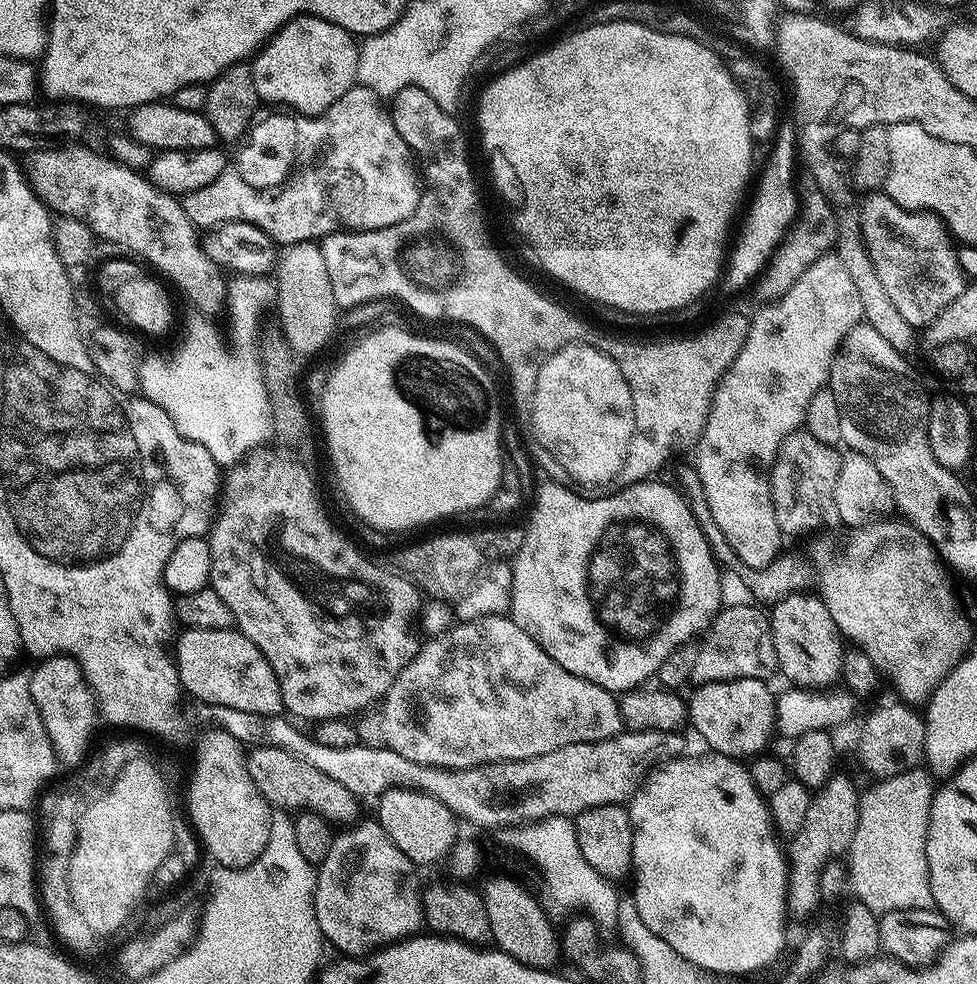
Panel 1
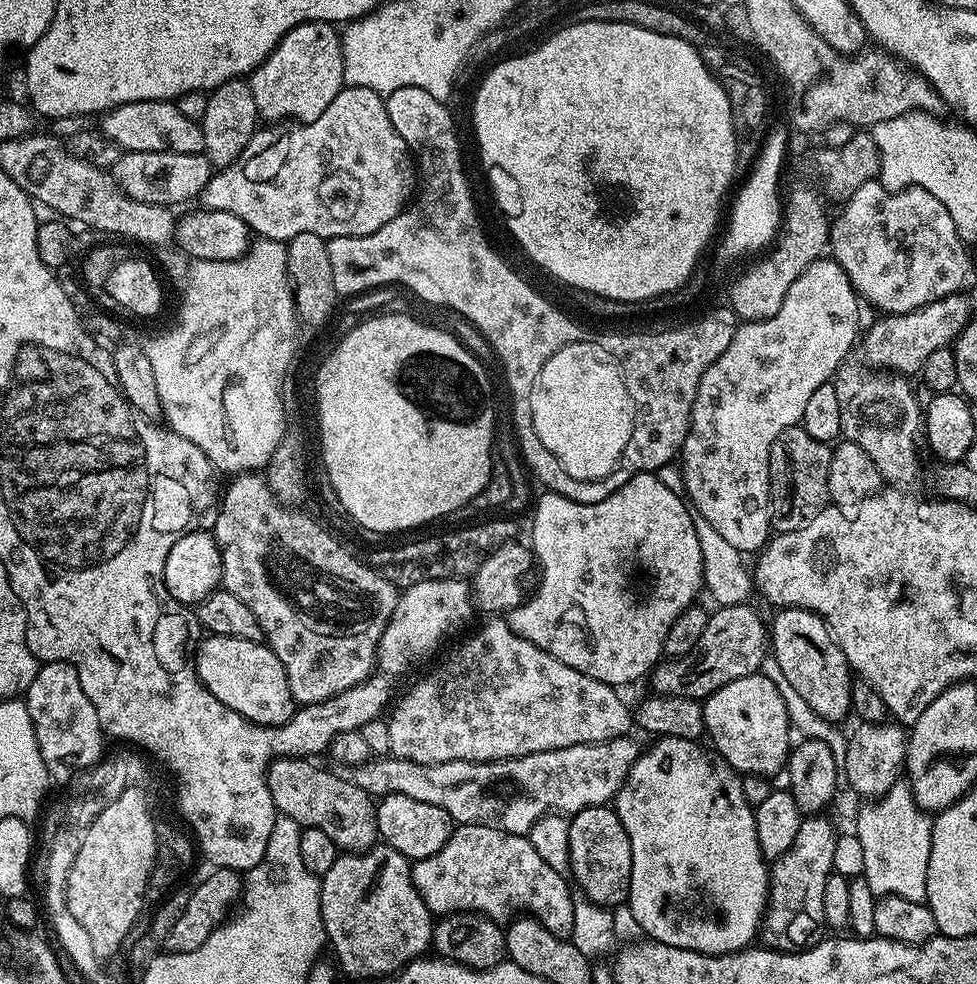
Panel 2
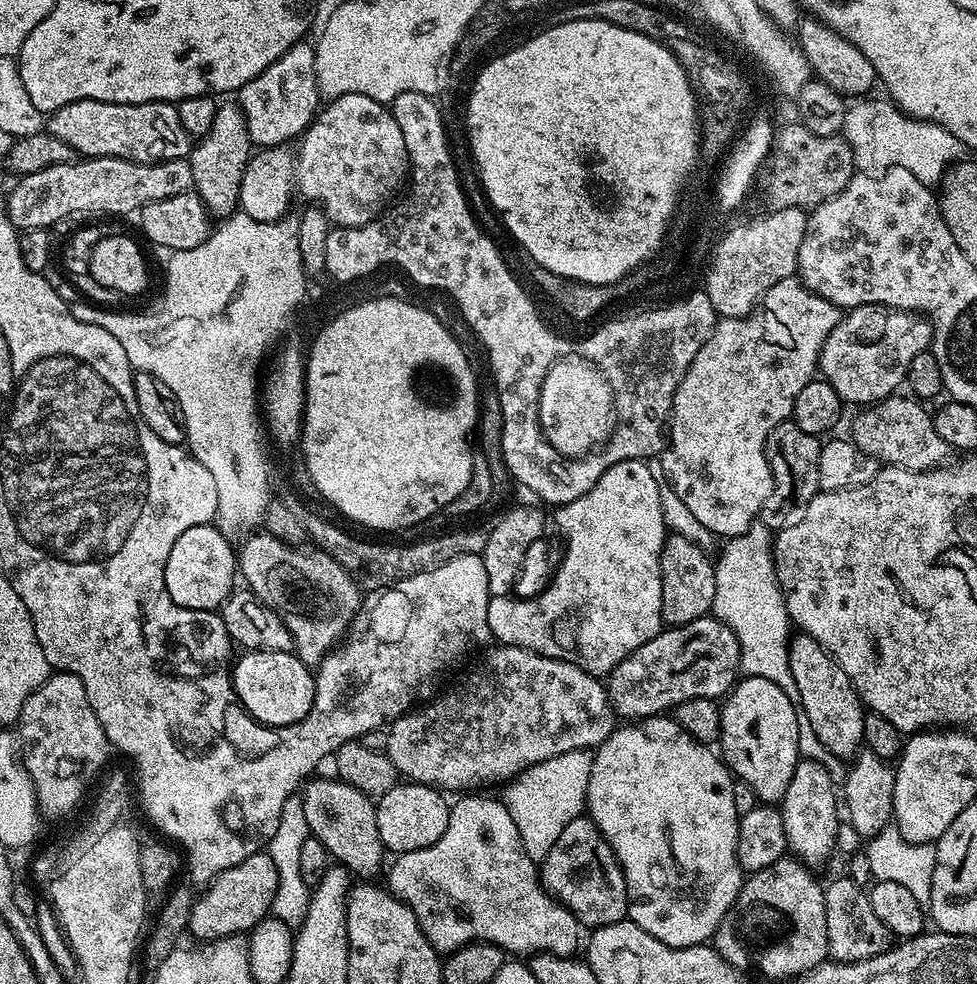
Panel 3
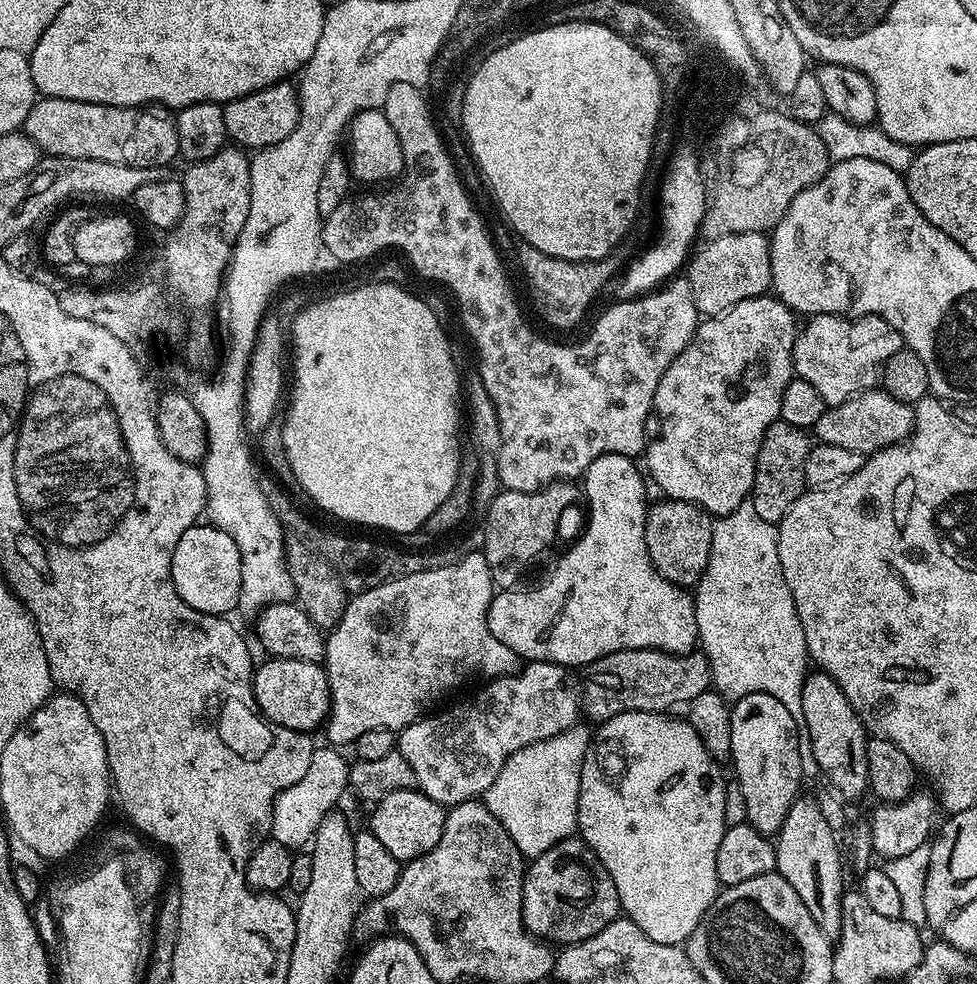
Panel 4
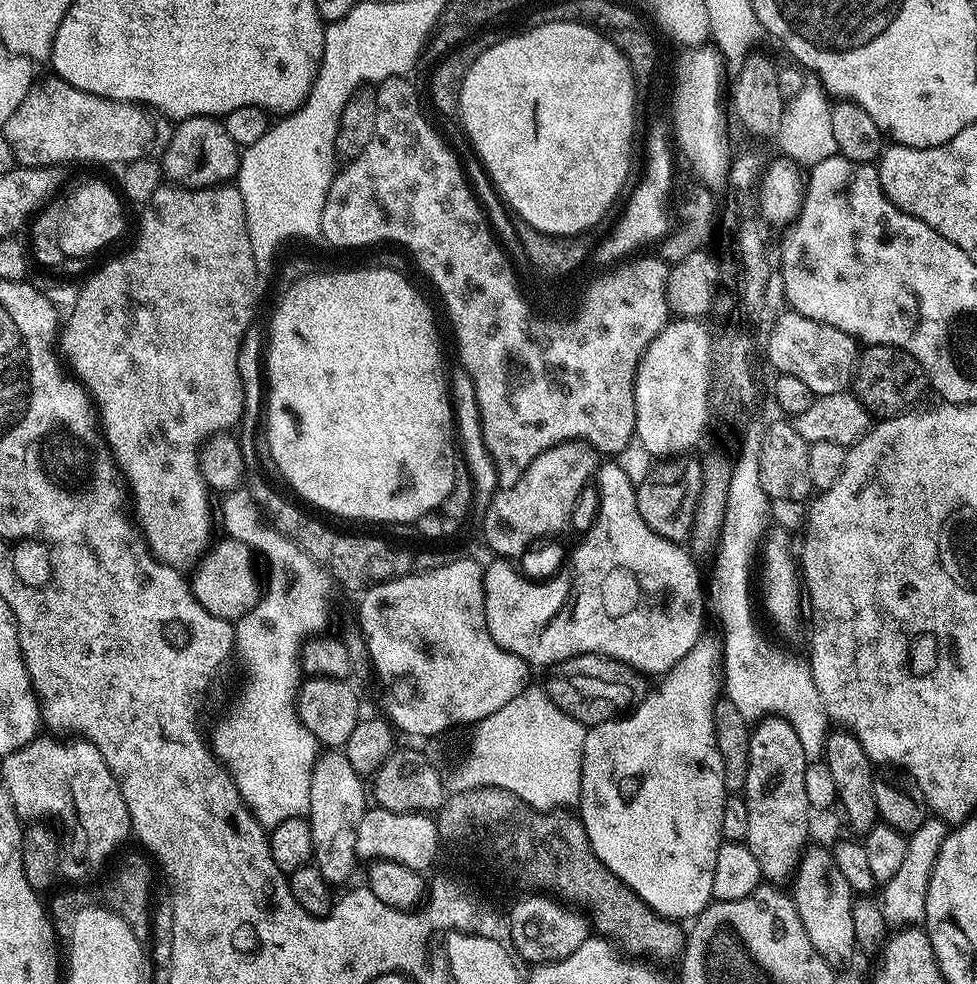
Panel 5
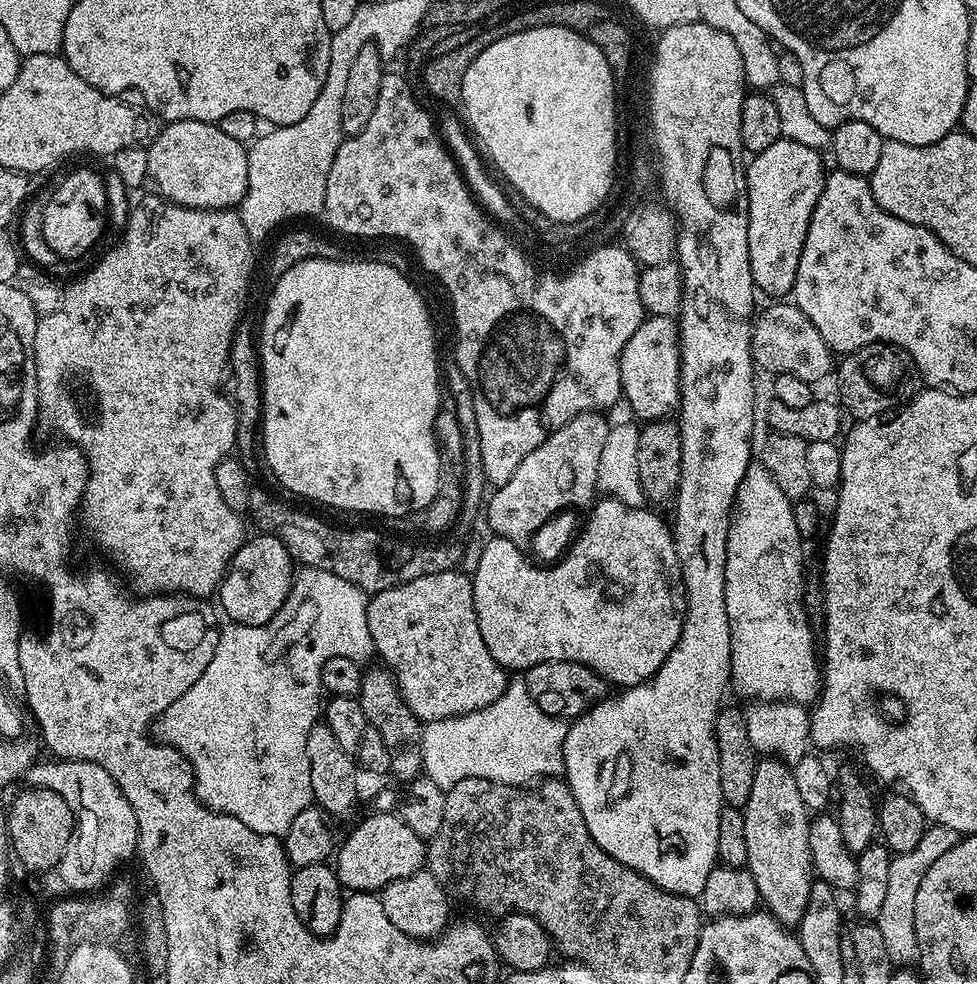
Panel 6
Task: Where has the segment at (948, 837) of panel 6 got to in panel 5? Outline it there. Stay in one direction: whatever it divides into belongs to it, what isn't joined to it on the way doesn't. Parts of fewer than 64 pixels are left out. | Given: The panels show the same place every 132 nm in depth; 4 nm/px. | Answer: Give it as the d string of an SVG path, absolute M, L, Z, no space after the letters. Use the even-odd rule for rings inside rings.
M930 818L918 826L908 836L906 855L900 868L882 885L878 903L885 921L892 926L920 926L926 918L926 890L930 882L930 874L934 870L934 862L938 858L938 850L950 831L949 825L939 818Z

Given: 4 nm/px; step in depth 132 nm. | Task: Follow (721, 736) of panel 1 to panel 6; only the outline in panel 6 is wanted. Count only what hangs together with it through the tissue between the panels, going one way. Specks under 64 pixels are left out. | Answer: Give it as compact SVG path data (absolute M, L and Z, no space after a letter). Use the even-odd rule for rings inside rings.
M760 758L754 786L743 809L747 869L758 886L763 907L785 926L799 925L812 893L814 871L810 854L810 811L798 794L793 769L777 758Z

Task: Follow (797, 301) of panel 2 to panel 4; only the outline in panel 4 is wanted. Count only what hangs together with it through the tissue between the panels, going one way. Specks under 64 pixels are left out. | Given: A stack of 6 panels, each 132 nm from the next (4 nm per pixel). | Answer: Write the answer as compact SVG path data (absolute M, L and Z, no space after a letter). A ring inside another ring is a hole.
M765 294L754 298L746 298L742 302L738 302L738 306L734 306L728 312L723 312L720 316L705 319L697 324L695 338L688 343L686 350L682 350L682 354L678 354L678 358L674 358L674 362L670 362L666 374L662 374L662 382L658 382L658 390L654 394L654 402L652 403L655 419L660 419L660 437L653 444L651 441L647 445L648 468L646 467L646 472L651 480L658 482L658 486L662 486L664 496L667 499L696 504L713 517L719 518L738 510L751 497L754 474L756 473L756 459L758 458L758 450L762 446L762 438L768 427L775 420L780 419L782 394L788 383L794 378L792 351L798 331L796 320L798 320L797 313L787 308L782 301L777 300L775 295Z

